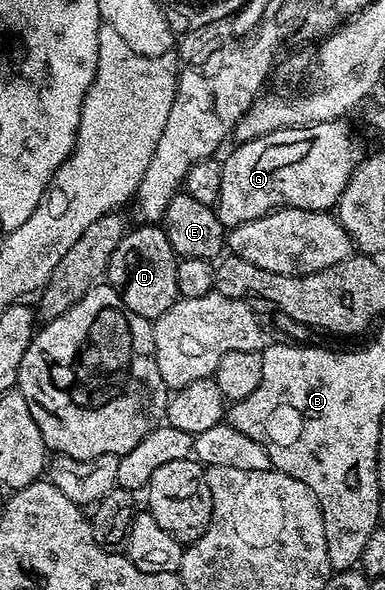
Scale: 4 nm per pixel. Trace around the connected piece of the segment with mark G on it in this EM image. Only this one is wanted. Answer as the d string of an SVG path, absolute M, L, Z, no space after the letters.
M343 119L314 123L308 127L283 127L250 139L248 143L239 143L236 148L228 159L222 160L221 193L217 204L218 217L227 229L265 217L270 211L279 211L282 207L330 212L345 193L355 168L365 158L358 141L351 136L350 125Z

